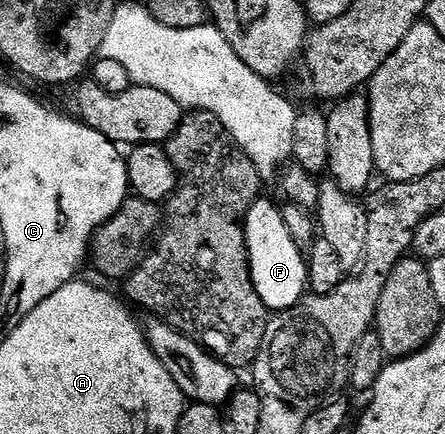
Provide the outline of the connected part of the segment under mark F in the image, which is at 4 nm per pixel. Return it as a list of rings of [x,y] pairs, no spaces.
[[[257,198],[252,203],[252,209],[248,211],[248,217],[244,220],[244,236],[248,240],[248,268],[252,272],[252,281],[256,287],[258,298],[273,313],[287,312],[288,309],[304,299],[308,283],[308,265],[306,263],[305,253],[290,238],[289,231],[286,230],[286,224],[277,205],[272,205],[265,198]]]

